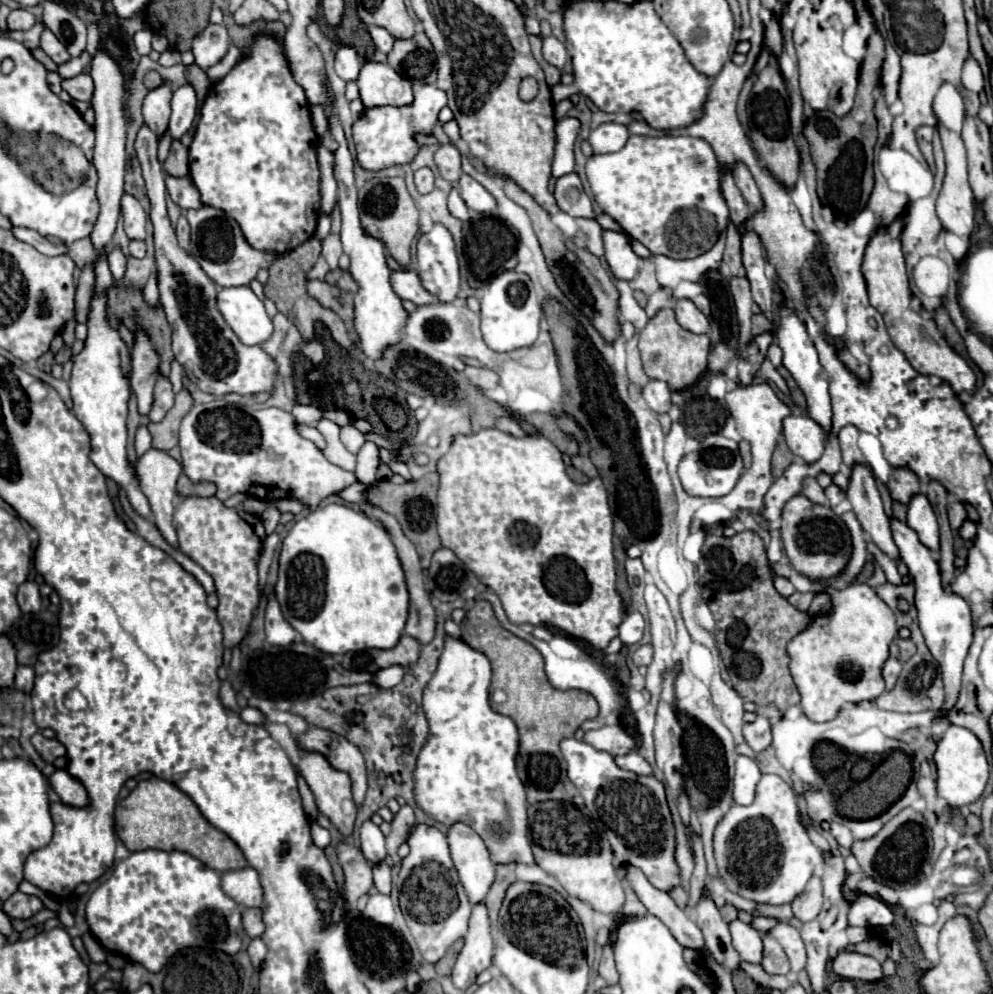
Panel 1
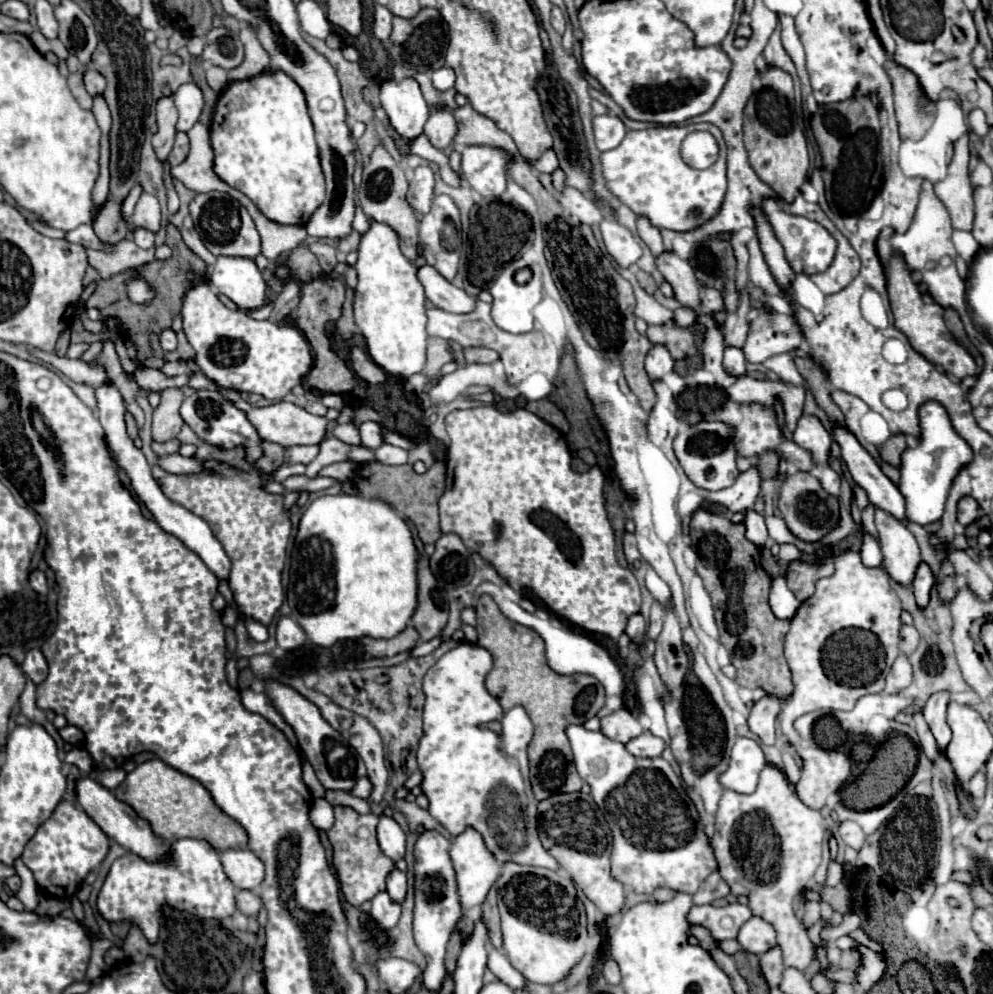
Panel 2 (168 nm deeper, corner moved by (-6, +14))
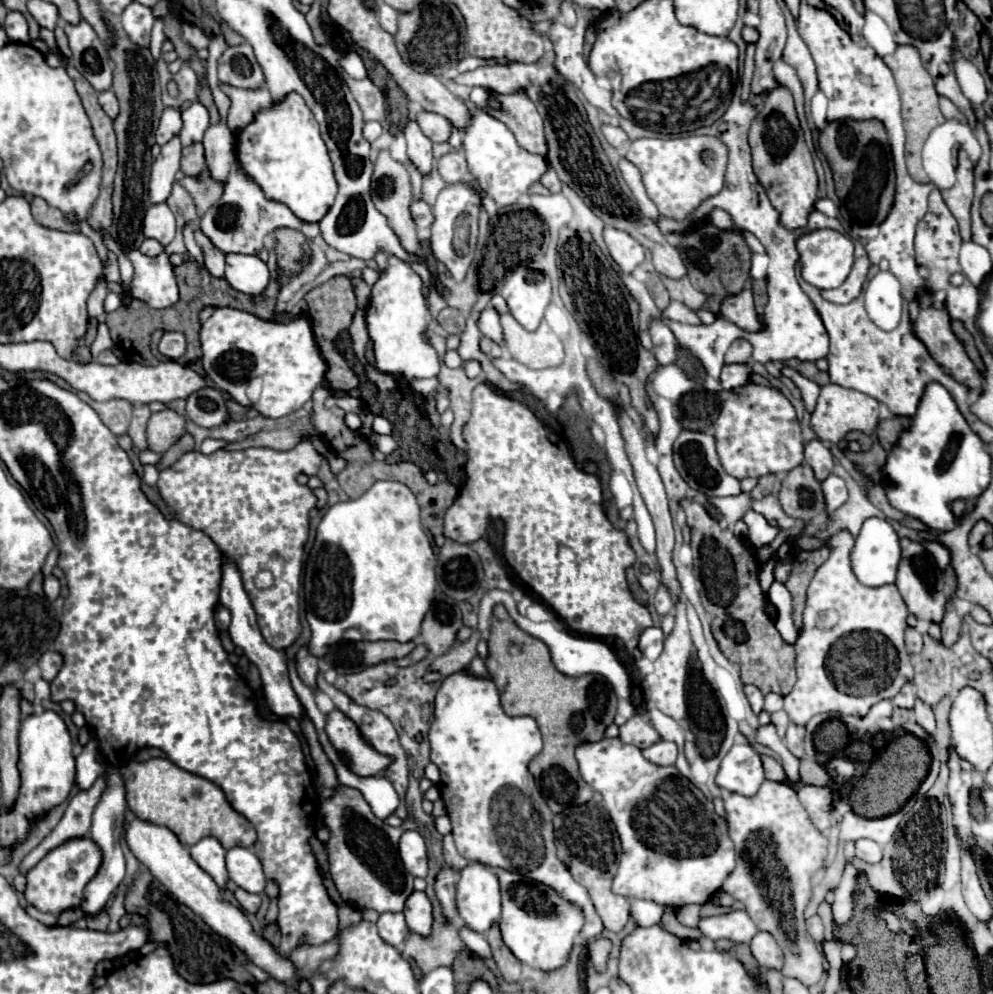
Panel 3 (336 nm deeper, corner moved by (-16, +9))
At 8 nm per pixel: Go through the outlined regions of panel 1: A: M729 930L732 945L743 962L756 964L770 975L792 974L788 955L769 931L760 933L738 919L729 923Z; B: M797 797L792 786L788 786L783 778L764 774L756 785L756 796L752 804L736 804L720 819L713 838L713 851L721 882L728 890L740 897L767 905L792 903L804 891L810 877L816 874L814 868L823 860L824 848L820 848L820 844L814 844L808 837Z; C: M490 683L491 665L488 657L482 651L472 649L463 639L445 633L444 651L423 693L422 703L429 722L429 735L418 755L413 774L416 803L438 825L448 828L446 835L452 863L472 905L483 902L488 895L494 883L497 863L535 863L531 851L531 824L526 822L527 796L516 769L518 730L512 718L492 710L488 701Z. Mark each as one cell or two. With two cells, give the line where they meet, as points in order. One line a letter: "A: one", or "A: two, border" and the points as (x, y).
A: two, border (761, 933), (762, 957), (760, 965)
B: one
C: two, border (447, 827), (458, 820), (467, 823), (481, 837), (491, 859), (496, 863)

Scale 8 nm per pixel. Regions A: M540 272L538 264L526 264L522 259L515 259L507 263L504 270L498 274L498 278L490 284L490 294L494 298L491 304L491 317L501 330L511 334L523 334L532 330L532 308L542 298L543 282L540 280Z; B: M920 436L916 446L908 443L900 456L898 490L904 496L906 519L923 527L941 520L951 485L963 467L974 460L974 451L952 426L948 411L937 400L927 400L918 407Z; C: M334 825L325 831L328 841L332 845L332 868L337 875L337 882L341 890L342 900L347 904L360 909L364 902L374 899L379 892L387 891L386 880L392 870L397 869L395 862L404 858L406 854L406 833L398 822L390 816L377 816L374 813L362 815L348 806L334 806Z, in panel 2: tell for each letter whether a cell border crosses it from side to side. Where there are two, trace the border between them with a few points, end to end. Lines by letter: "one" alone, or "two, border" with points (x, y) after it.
A: one
B: one
C: two, border (379, 816), (376, 825), (377, 841), (379, 847), (394, 863)

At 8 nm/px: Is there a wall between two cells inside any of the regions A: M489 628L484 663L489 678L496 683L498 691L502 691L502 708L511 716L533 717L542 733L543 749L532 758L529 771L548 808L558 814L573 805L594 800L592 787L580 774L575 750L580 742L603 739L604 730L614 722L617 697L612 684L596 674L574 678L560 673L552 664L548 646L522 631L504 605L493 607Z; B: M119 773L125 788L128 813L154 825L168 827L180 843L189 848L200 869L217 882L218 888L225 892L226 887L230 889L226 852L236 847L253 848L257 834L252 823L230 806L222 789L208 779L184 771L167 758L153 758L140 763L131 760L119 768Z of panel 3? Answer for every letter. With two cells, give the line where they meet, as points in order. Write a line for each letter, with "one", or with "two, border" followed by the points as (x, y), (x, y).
A: one
B: two, border (189, 848), (201, 838), (213, 836), (227, 849)

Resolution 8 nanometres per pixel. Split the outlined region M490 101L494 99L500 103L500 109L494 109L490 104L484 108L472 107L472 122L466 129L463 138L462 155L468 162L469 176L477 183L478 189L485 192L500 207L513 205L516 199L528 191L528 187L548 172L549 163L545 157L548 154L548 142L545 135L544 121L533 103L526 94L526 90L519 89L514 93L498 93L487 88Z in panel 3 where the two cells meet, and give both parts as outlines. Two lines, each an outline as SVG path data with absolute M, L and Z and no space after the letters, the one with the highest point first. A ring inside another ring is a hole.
M487 88L490 101L494 99L500 103L500 109L494 109L490 104L482 108L482 111L492 115L498 121L502 121L510 132L514 134L516 142L528 153L544 155L548 154L548 142L545 135L544 121L533 103L526 94L526 90L519 89L514 93L498 93Z
M472 107L472 122L463 132L462 155L468 162L469 176L500 207L513 205L516 199L528 191L528 187L548 172L549 163L544 155L528 153L516 142L510 129L482 108Z

